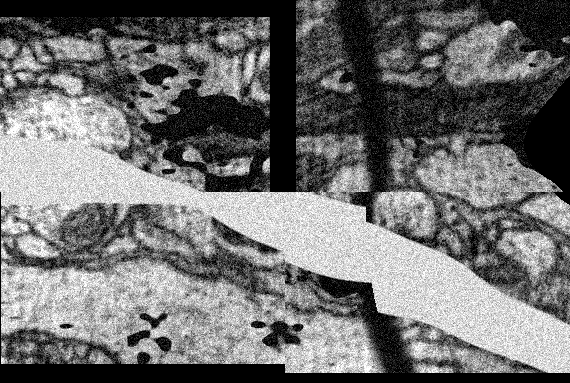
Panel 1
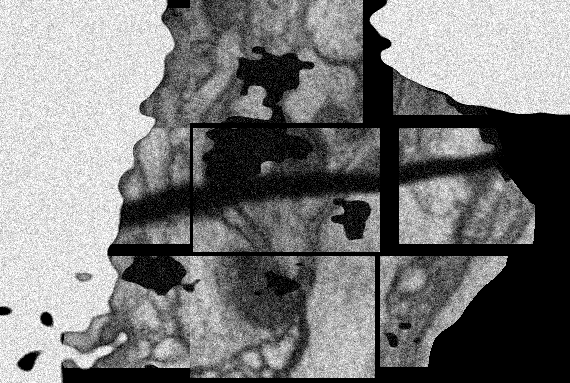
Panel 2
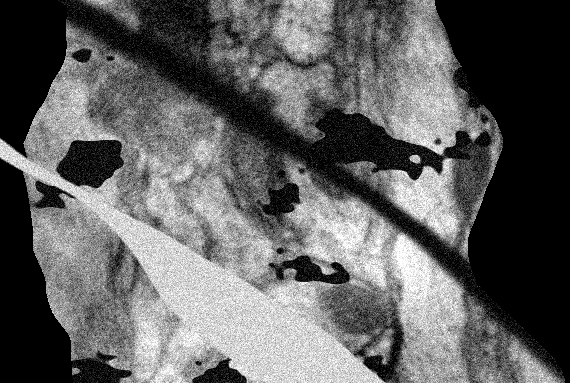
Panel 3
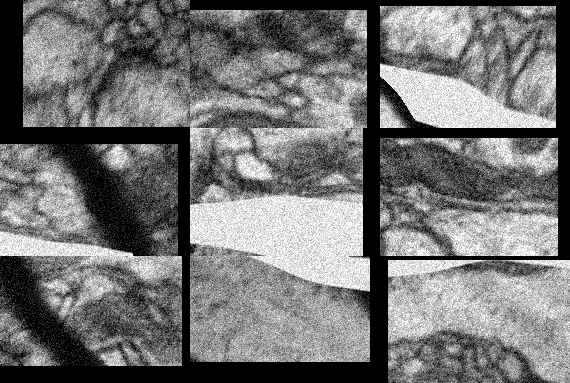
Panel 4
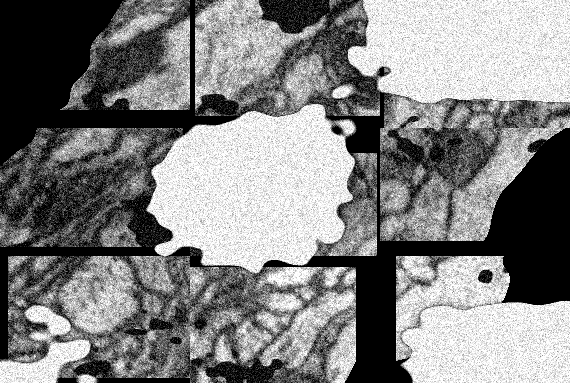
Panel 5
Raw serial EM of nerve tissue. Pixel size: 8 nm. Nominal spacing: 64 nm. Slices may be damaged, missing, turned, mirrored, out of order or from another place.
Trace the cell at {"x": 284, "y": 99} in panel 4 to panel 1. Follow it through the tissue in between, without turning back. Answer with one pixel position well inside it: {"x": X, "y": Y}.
{"x": 433, "y": 61}

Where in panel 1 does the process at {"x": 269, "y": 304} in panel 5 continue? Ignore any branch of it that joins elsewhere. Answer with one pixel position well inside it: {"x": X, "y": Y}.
{"x": 250, "y": 58}

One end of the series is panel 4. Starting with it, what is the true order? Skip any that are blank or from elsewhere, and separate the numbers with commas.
4, 1, 3, 2, 5

